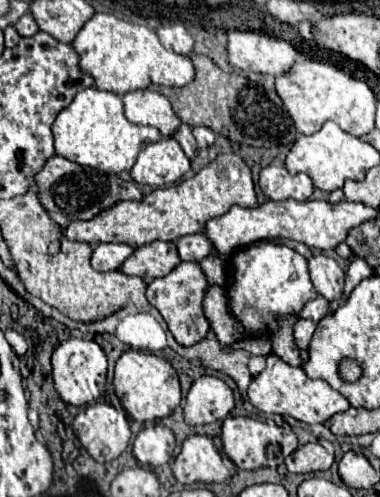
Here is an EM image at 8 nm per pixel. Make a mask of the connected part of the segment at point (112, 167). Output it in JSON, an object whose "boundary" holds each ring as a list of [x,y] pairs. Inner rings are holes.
{"boundary":[[[86,88],[78,92],[72,104],[58,114],[56,122],[52,124],[52,132],[58,156],[108,174],[120,174],[132,170],[138,152],[162,138],[160,130],[152,126],[138,126],[126,120],[122,98],[114,92],[98,88]]]}

